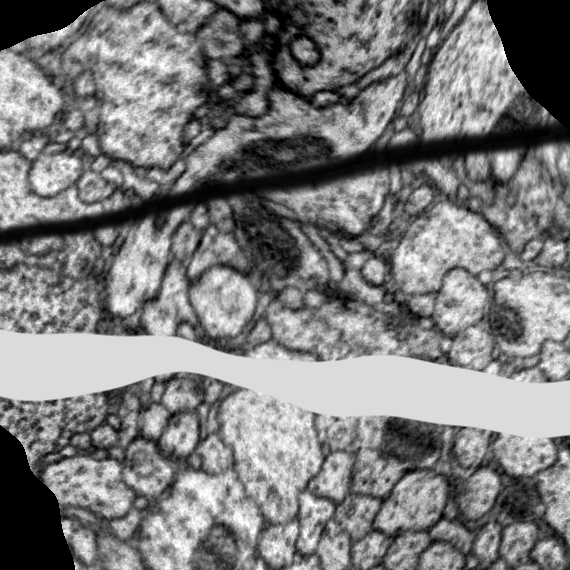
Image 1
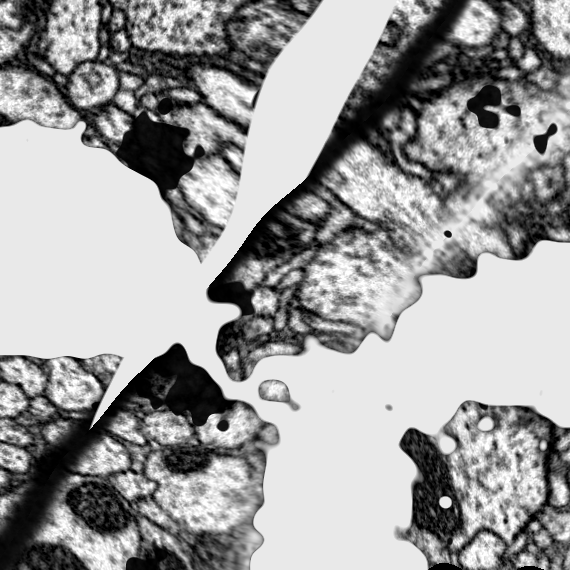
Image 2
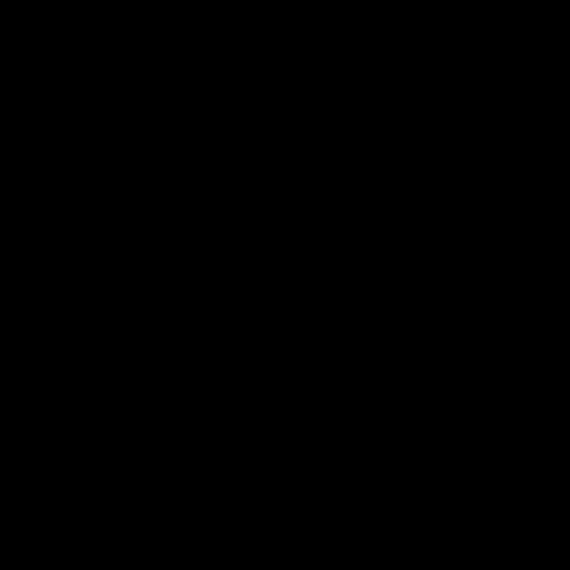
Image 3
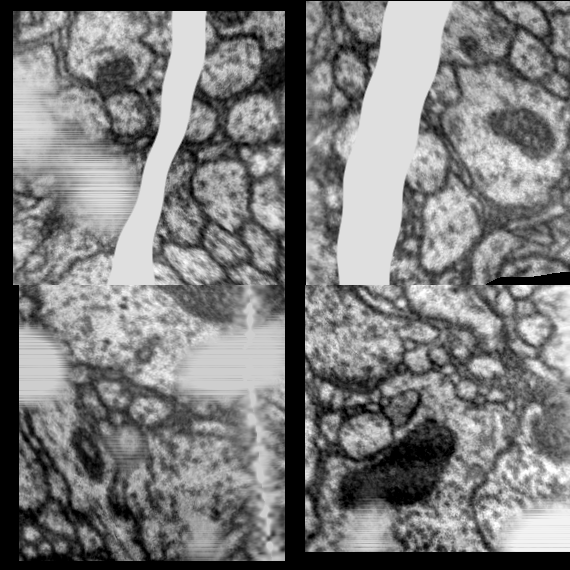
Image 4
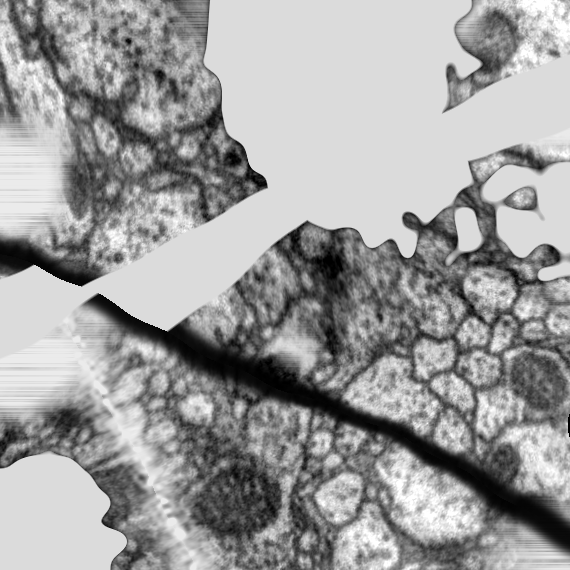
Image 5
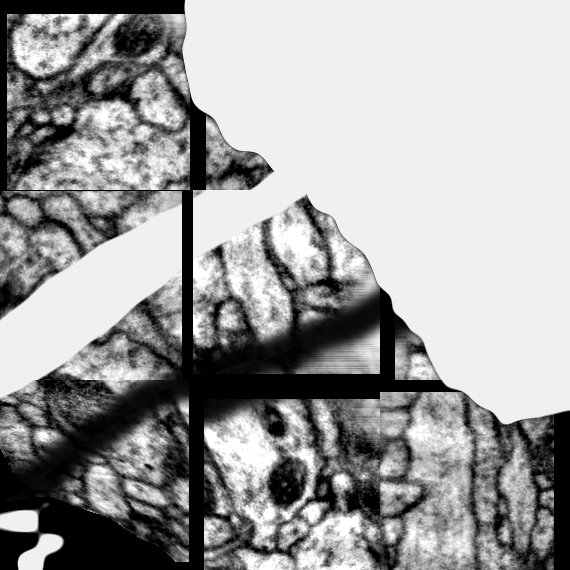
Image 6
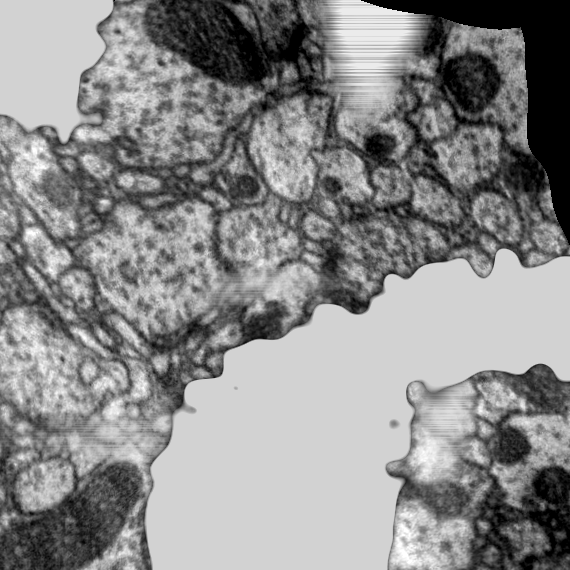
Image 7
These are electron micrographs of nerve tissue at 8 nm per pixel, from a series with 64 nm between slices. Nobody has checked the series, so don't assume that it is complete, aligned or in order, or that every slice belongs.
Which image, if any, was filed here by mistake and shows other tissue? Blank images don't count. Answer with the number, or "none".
6

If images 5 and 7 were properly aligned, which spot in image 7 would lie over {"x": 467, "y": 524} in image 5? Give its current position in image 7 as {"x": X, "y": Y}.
{"x": 447, "y": 558}

